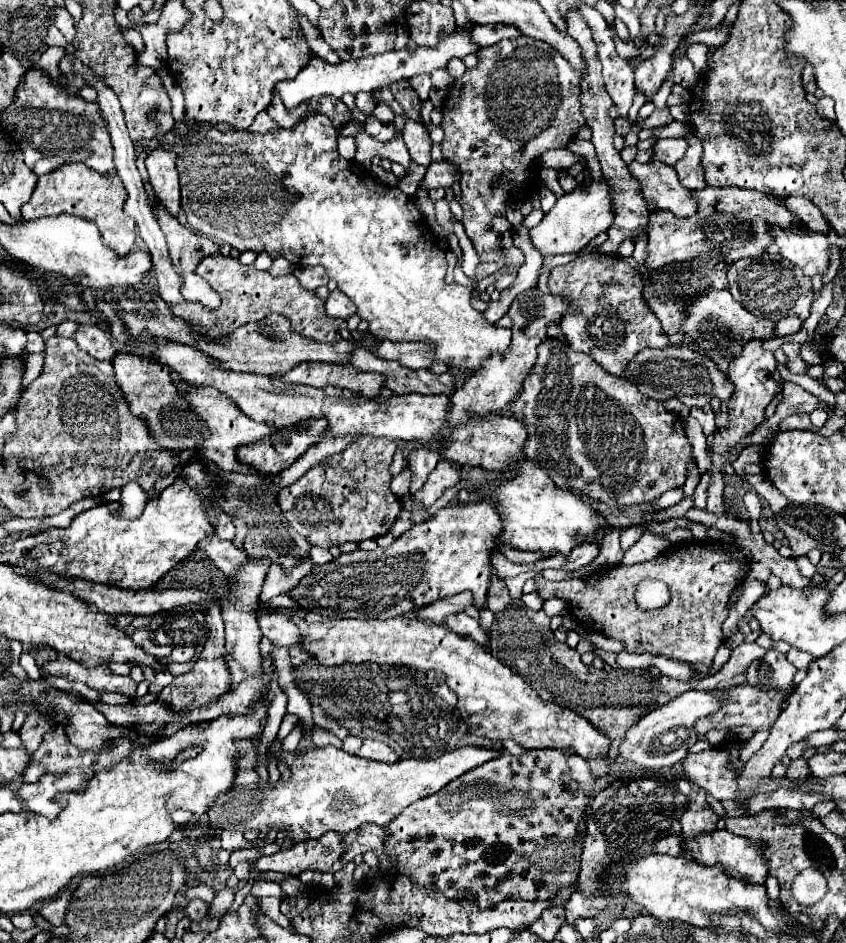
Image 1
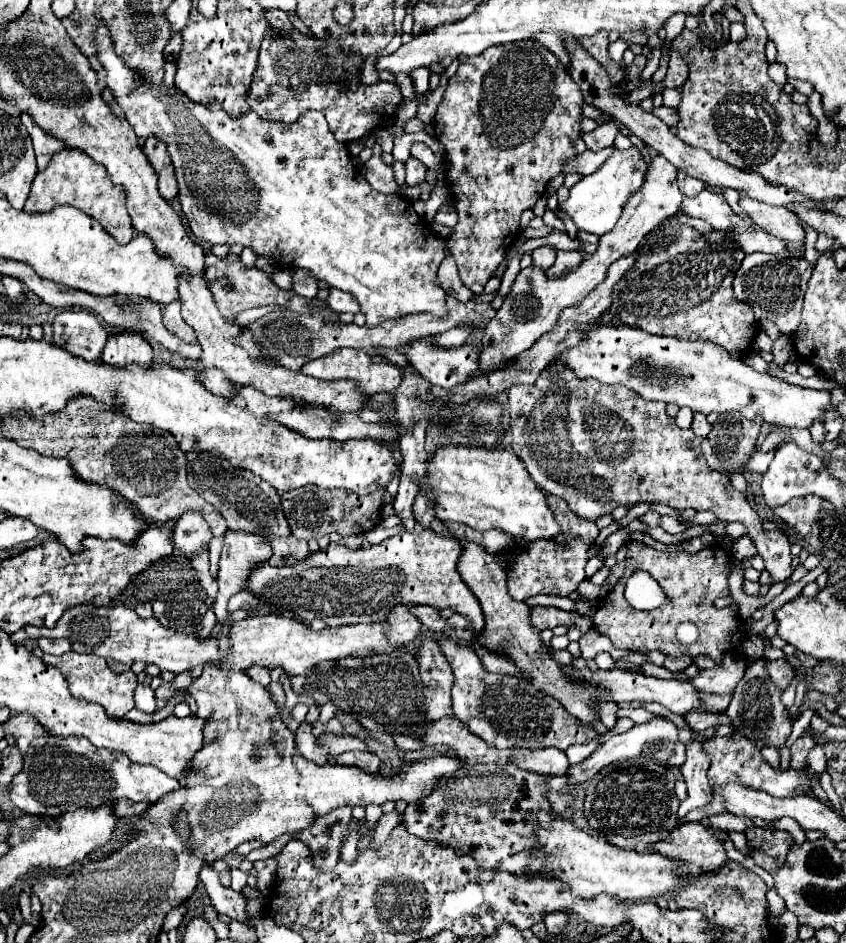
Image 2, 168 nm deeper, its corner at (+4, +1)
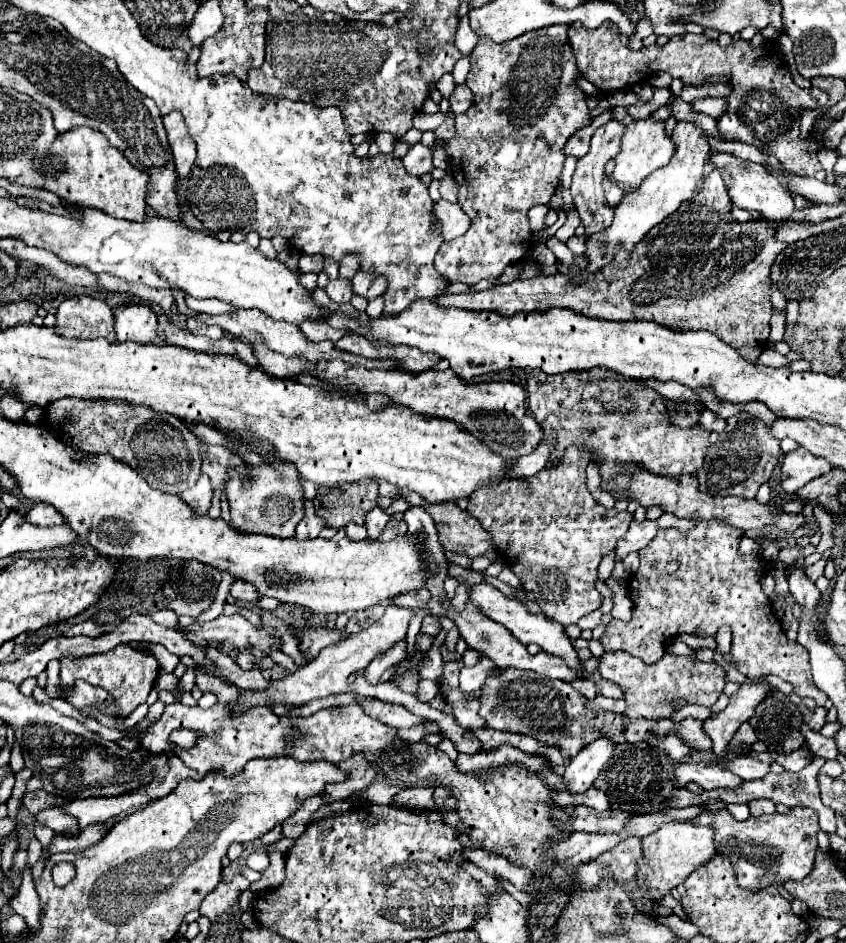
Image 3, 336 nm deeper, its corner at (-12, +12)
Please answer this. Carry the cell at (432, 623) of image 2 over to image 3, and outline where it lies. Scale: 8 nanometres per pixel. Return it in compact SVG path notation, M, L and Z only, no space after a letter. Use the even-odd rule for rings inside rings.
M424 588L424 590L412 590L408 594L402 594L398 598L394 598L392 602L396 606L404 606L404 608L412 608L412 610L418 610L418 608L426 608L430 600L430 592Z

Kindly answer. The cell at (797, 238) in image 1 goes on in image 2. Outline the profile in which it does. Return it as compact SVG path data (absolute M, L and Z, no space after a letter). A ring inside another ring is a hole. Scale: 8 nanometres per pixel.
M740 199L742 209L754 219L758 227L762 227L768 235L778 237L786 243L790 257L800 259L800 249L806 243L806 229L800 219L786 207L772 207L754 199Z

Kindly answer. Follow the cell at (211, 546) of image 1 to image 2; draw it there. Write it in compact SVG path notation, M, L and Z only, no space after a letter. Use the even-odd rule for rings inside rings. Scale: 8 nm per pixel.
M188 511L176 521L174 545L184 555L190 557L194 553L200 553L202 549L208 549L210 539L212 539L212 531L208 529L208 523L200 513Z

